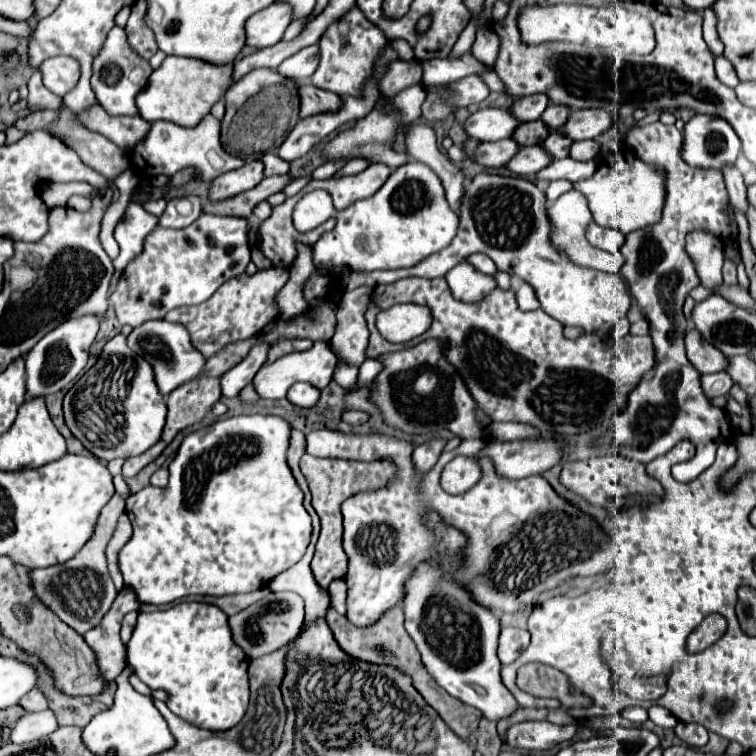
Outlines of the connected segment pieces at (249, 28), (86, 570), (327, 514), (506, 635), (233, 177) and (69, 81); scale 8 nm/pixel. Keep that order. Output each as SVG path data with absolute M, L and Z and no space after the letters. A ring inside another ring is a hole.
M276 2L246 22L246 44L254 48L266 48L282 40L286 28L292 22L292 6L288 2Z
M116 494L114 498L116 498L114 504L108 502L108 506L102 510L96 532L94 532L92 540L84 546L84 550L80 550L80 554L76 554L72 560L68 560L64 564L50 566L44 570L32 570L32 582L34 582L36 596L50 610L54 610L62 622L66 622L80 634L84 634L86 630L96 626L96 622L100 622L104 612L114 602L114 582L110 578L108 564L106 564L106 546L114 548L114 552L118 552L132 536L132 524L128 520L128 516L122 514L125 512L125 501L119 494ZM121 514L122 518L120 518ZM118 518L120 518L120 522L118 522Z
M324 460L318 462L302 462L302 474L308 480L312 492L312 506L316 510L322 524L322 530L315 547L311 568L316 580L322 588L326 588L334 578L346 574L346 554L342 550L342 514L340 504L352 494L364 490L380 490L380 486L388 486L392 478L396 478L396 464L390 460L374 460L374 462L356 462L356 460Z
M502 628L500 644L498 644L498 658L500 662L512 664L530 644L530 632L518 628Z
M250 162L238 170L232 170L228 174L222 174L220 178L214 178L210 182L208 190L208 200L210 202L220 202L224 198L232 198L236 194L242 194L244 190L252 190L262 180L262 162Z
M48 58L40 64L40 70L44 76L44 86L58 96L64 96L74 90L76 82L80 80L80 62L76 62L76 58Z

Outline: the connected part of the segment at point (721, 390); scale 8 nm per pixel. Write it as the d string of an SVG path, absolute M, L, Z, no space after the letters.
M716 372L716 374L706 374L702 376L702 388L708 398L724 396L732 388L732 378L728 378L726 372Z

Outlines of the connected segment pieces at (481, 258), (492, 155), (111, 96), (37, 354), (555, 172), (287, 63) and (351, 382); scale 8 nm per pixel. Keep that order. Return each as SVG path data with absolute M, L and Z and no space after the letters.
M472 254L472 256L468 258L468 262L474 264L474 266L476 266L480 272L484 272L484 274L496 274L496 272L498 272L498 266L494 266L492 258L488 258L486 254Z
M512 138L508 140L498 140L498 142L482 142L476 150L476 162L484 164L484 166L504 166L510 162L512 154L516 154L516 150L520 150L520 146L516 146L516 142L512 142Z
M114 26L108 34L108 40L104 42L100 54L94 58L92 64L92 88L96 92L96 98L100 102L100 106L112 114L112 116L140 116L140 112L136 110L136 94L140 94L140 90L146 88L148 78L152 74L152 68L146 60L142 60L130 46L126 40L126 32L124 28Z
M86 314L80 318L70 318L62 322L56 330L48 332L28 354L26 354L26 396L46 398L64 390L86 366L90 358L90 346L96 340L100 318L96 314Z
M564 158L564 160L554 160L550 166L546 166L544 170L540 170L536 176L542 180L568 180L568 182L580 182L586 178L592 178L592 174L596 174L596 162L588 160L588 162L580 162L574 158Z
M308 46L304 50L300 50L298 54L286 58L276 70L286 78L304 80L304 78L310 78L316 72L318 56L320 56L320 48L318 46Z
M340 364L340 366L338 366L338 370L334 372L334 380L336 380L342 388L352 390L354 386L358 386L358 368Z

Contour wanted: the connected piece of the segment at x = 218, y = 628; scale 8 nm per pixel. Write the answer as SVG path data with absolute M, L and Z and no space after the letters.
M180 602L162 612L140 612L134 636L126 644L126 664L134 668L138 678L152 690L164 690L168 694L166 706L182 720L212 732L230 730L244 718L250 702L248 662L248 656L232 638L228 616L218 606L200 602Z

